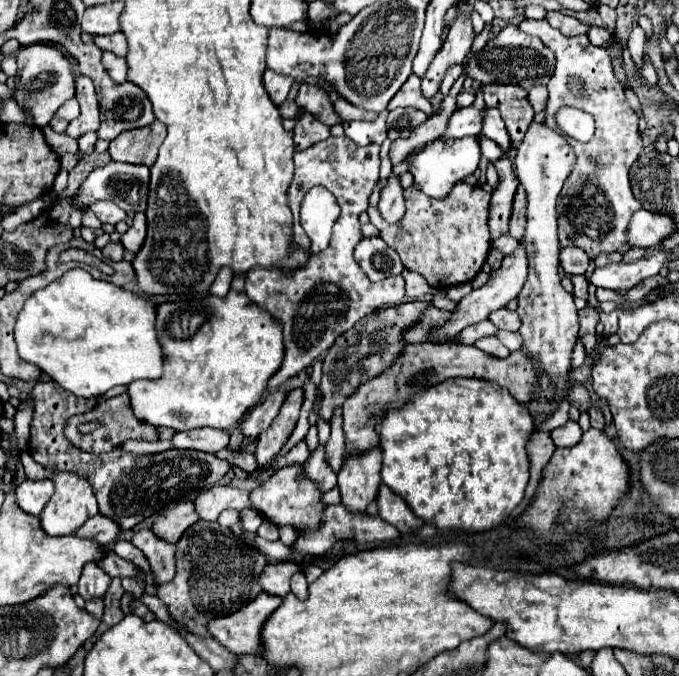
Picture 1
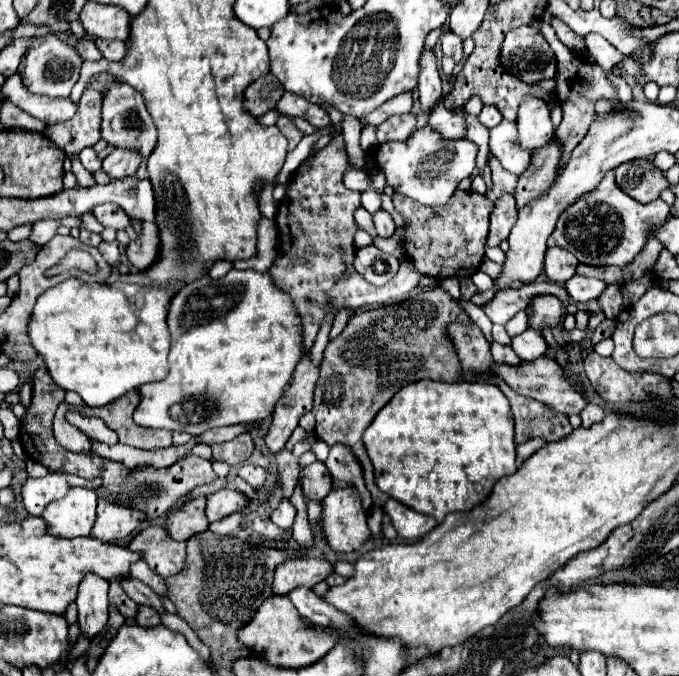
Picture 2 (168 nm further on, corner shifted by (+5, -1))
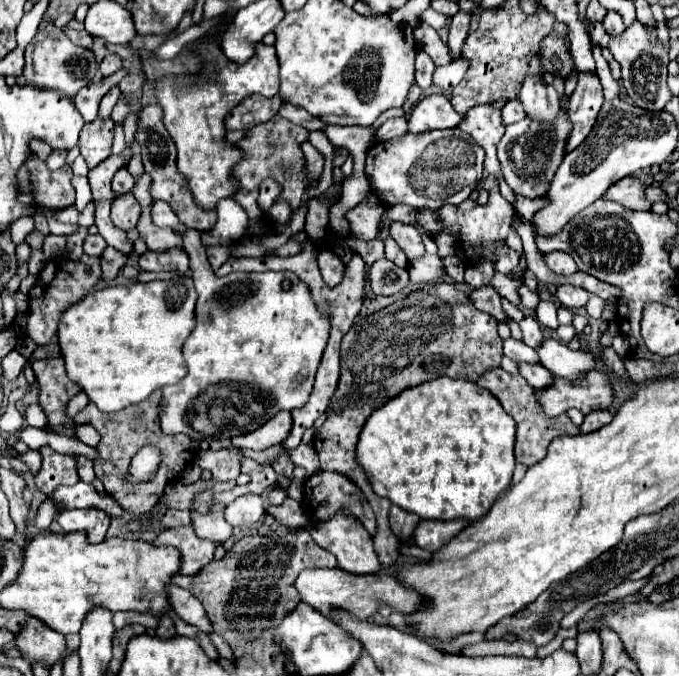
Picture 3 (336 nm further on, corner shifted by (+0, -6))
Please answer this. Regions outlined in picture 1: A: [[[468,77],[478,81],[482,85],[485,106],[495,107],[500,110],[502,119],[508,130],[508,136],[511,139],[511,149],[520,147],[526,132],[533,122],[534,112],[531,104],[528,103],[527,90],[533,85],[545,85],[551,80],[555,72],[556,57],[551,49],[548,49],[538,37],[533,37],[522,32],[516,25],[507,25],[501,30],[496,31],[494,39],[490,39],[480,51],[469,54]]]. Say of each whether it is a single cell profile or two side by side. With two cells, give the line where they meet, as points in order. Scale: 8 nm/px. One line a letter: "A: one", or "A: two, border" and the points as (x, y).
A: two, border (482, 86), (491, 83), (513, 83), (527, 89)

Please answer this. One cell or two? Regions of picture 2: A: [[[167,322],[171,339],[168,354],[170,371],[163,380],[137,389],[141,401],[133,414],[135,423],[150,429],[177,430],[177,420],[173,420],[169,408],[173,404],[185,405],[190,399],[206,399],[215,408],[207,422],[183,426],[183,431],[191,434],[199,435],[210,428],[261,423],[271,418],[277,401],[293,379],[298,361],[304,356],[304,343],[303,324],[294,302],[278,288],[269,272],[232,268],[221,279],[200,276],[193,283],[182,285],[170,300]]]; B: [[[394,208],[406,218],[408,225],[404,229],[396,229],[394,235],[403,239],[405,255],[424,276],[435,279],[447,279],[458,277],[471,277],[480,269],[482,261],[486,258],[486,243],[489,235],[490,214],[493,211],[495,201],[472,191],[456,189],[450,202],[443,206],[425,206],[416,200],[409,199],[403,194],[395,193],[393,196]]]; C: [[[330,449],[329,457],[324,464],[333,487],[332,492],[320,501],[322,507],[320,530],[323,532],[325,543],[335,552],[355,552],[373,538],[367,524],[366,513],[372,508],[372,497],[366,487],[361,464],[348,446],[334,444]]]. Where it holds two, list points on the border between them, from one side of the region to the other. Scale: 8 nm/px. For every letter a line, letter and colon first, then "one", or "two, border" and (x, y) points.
A: one
B: one
C: two, border (332, 489), (353, 486), (357, 490), (361, 507), (365, 511)

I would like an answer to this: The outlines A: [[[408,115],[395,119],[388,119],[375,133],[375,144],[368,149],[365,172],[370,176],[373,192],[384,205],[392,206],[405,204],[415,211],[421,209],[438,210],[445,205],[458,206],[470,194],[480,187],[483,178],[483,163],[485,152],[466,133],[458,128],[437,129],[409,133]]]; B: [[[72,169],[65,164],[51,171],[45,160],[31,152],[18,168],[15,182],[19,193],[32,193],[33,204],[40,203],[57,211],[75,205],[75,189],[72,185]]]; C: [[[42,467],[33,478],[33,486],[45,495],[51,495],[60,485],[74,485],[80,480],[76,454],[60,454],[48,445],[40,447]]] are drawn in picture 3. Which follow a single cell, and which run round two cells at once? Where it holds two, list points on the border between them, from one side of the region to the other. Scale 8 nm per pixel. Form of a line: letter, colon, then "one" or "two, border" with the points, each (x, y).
A: two, border (408, 133), (395, 139), (376, 141)
B: one
C: one

